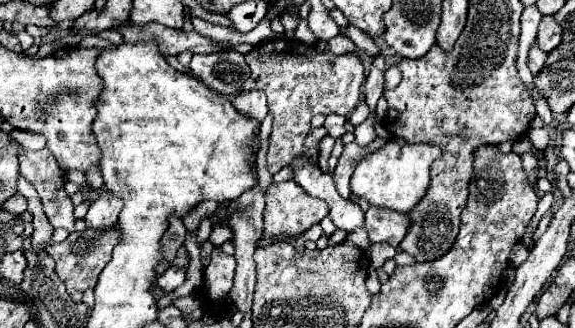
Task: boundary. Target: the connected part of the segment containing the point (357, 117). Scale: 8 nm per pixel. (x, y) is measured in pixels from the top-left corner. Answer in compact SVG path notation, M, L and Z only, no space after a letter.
M366 103L358 105L350 114L349 120L354 126L362 124L370 113L369 107Z

